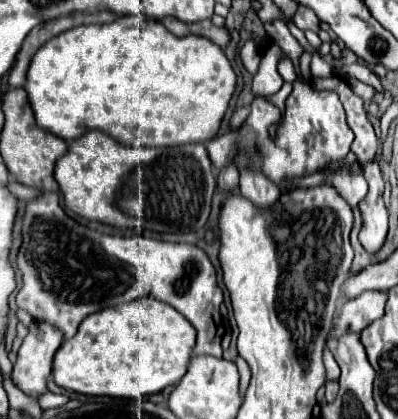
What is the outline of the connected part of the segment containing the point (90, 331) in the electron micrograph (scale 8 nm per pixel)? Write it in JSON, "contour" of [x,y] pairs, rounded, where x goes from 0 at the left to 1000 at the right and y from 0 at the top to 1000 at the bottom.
{"contour":[[[349,711],[289,735],[249,740],[219,754],[193,797],[153,816],[133,850],[133,912],[163,931],[183,931],[214,945],[279,945],[319,955],[359,957],[359,945],[394,940],[420,921],[435,921],[460,902],[470,864],[490,826],[490,783],[440,735],[384,711]]]}

